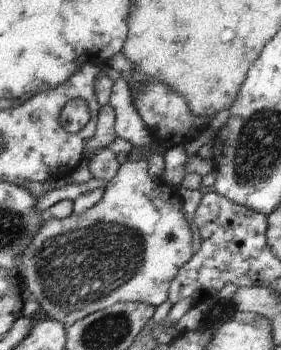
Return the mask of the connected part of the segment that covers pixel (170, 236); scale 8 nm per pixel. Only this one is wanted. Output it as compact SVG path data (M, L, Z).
M147 161L126 162L120 166L112 181L107 183L104 189L103 198L94 207L88 208L81 214L70 215L70 218L59 220L46 216L39 232L34 236L30 245L25 249L21 257L19 275L22 283L30 290L33 298L40 304L42 311L53 320L59 321L65 326L71 326L76 321L93 314L94 312L106 309L118 302L140 302L157 308L168 299L168 292L171 281L176 277L181 267L192 259L192 230L189 221L186 219L182 209L182 198L179 188L168 187L163 180L153 180L147 170Z

